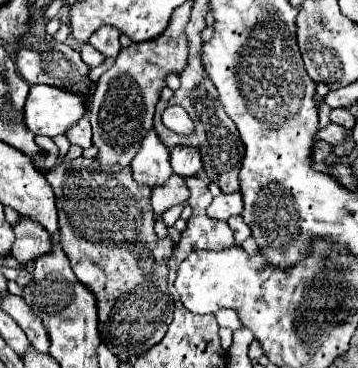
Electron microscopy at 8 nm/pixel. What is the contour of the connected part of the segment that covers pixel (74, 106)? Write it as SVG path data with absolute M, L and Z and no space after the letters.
M31 85L25 107L25 123L31 131L35 131L35 135L63 135L87 113L89 99L89 91L73 93L53 85Z

